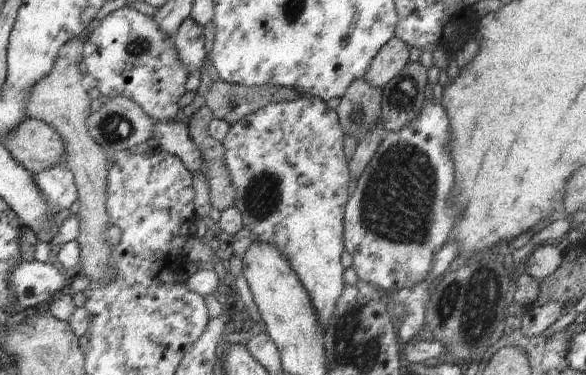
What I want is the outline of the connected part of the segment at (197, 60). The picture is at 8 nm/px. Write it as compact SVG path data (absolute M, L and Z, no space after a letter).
M188 16L182 25L179 25L173 40L177 54L189 73L200 73L204 61L208 57L206 47L204 47L203 28L191 16Z

